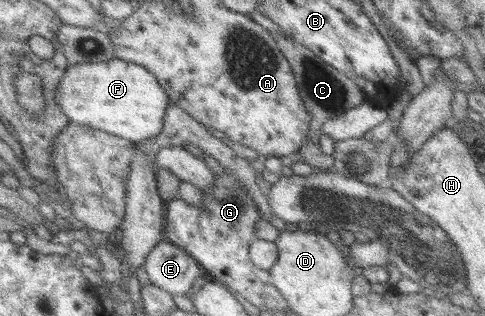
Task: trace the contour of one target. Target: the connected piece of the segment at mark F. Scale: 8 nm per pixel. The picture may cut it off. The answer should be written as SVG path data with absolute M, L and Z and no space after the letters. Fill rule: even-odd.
M115 57L105 62L68 66L54 90L54 99L69 123L102 130L134 144L159 134L169 103L150 72Z

